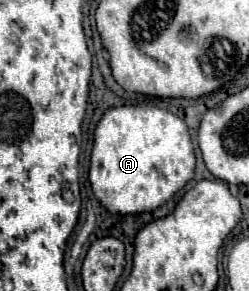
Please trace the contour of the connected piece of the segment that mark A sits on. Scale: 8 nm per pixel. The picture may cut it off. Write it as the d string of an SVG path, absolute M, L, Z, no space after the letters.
M116 106L108 108L94 130L94 148L90 154L90 184L96 198L112 214L138 214L150 212L170 200L186 182L192 178L196 166L194 146L188 134L186 124L160 108L142 108L142 106Z

